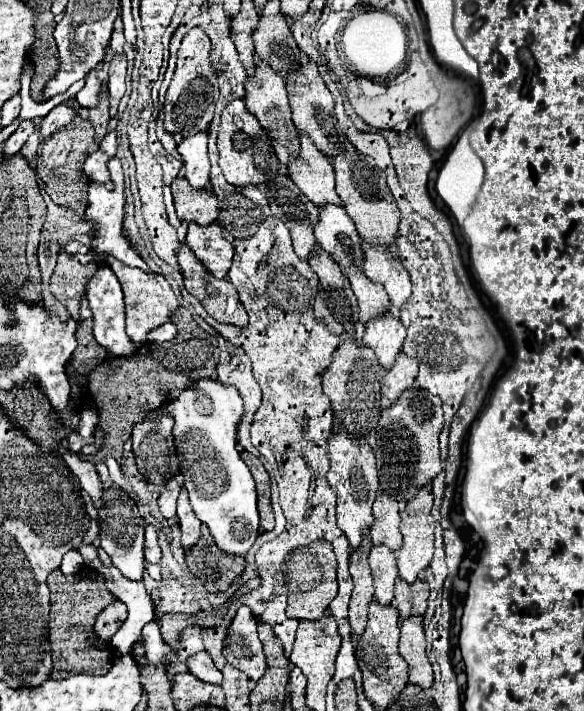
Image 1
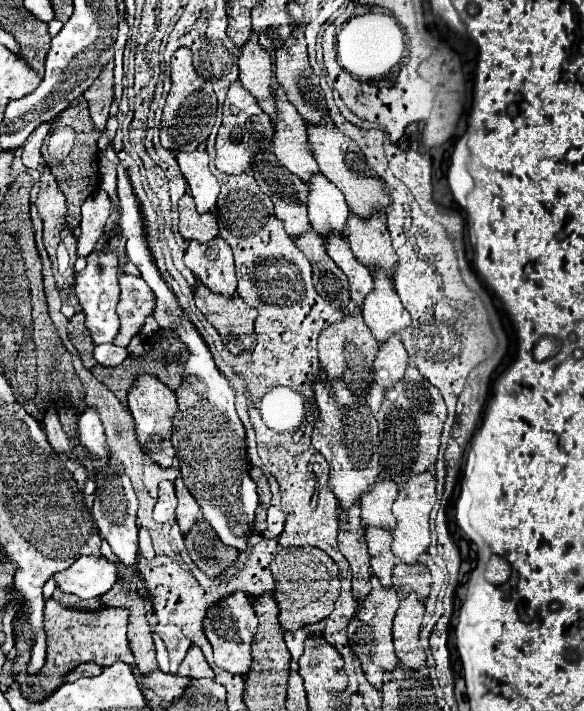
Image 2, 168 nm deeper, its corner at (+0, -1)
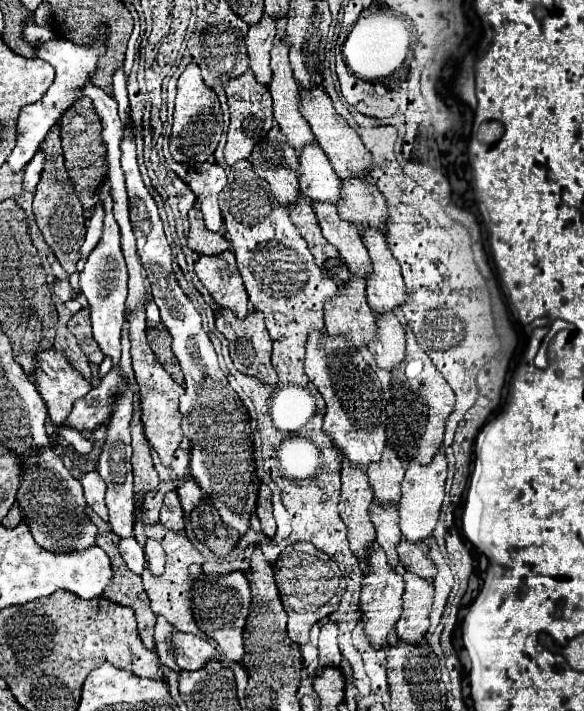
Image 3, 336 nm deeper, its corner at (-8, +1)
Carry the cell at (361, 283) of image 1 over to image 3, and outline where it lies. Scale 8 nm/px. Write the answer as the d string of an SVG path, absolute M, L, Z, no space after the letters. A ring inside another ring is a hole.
M313 202L313 212L315 212L315 218L319 222L319 228L325 240L331 242L339 250L349 270L353 274L363 274L367 278L367 272L371 272L371 262L363 246L359 228L353 222L341 220L335 210L335 204Z

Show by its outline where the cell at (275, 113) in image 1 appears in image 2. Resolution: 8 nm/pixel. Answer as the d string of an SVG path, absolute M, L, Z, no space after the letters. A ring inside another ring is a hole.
M255 36L247 40L239 56L239 80L247 92L251 92L257 100L257 106L275 120L277 104L273 98L273 64L267 52L259 48Z

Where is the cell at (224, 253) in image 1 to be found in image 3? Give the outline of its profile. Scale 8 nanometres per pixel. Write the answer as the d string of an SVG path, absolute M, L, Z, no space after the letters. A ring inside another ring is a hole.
M225 250L215 258L199 258L195 262L195 274L217 306L231 310L237 318L249 314L249 298L231 250Z

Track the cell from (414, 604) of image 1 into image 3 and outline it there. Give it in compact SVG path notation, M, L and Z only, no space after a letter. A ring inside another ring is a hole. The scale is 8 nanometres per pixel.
M403 538L397 546L397 554L399 554L401 564L413 574L427 580L433 580L433 576L437 574L435 564L429 558L429 546L425 542L409 542Z

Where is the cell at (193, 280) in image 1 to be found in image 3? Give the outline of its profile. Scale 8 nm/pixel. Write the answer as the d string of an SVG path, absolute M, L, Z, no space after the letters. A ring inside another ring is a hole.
M221 310L219 316L217 316L217 322L215 322L217 330L227 338L229 342L229 352L231 352L231 360L235 364L235 368L241 372L241 374L247 374L247 376L255 376L259 378L263 384L271 386L271 384L277 384L277 374L275 374L275 368L271 366L271 338L269 338L269 332L265 328L265 322L263 322L263 314L261 312L251 312L247 318L239 320L235 318L229 310Z

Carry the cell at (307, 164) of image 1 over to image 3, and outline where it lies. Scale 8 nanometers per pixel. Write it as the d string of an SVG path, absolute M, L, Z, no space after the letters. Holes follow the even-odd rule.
M275 36L271 48L271 70L273 78L269 84L269 92L273 98L273 114L279 122L283 134L291 142L291 146L299 152L303 146L315 142L309 124L305 122L299 110L299 84L293 78L293 70L289 64L289 46L283 36Z

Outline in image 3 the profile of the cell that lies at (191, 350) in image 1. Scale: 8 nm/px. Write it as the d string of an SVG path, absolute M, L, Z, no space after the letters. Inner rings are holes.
M157 324L157 326L147 326L147 340L149 340L149 346L153 348L157 360L163 364L163 368L173 376L173 380L177 384L183 386L183 374L179 370L179 362L175 362L175 354L171 354L171 340L169 340L169 334L167 330L163 330L163 324Z

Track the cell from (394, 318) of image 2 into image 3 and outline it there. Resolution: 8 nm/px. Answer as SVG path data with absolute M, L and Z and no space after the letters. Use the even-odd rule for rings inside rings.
M375 228L361 230L363 244L369 252L373 270L367 276L367 300L375 314L391 312L395 306L405 304L405 284L401 268L391 254L385 234Z

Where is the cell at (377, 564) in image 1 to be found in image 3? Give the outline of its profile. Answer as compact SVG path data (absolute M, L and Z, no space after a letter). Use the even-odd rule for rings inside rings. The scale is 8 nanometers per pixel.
M379 500L371 502L371 522L375 524L379 546L387 554L387 562L395 568L399 564L397 558L397 544L401 540L401 530L397 526L397 506L395 504L379 504Z

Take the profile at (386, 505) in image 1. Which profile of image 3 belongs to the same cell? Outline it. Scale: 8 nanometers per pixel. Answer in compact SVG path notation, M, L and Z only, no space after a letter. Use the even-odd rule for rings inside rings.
M385 448L381 460L371 462L367 466L367 476L369 482L373 484L373 492L377 500L381 500L383 504L399 502L405 468L393 448Z

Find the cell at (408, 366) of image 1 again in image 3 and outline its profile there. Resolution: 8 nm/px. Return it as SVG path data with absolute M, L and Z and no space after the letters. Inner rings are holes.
M393 312L377 316L377 334L367 346L377 360L377 366L383 370L391 370L403 362L405 330Z

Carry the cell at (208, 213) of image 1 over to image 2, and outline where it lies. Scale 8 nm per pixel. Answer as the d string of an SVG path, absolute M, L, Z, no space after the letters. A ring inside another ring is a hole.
M183 194L179 200L179 232L187 240L207 242L217 236L217 220L211 212L199 214L191 194Z

